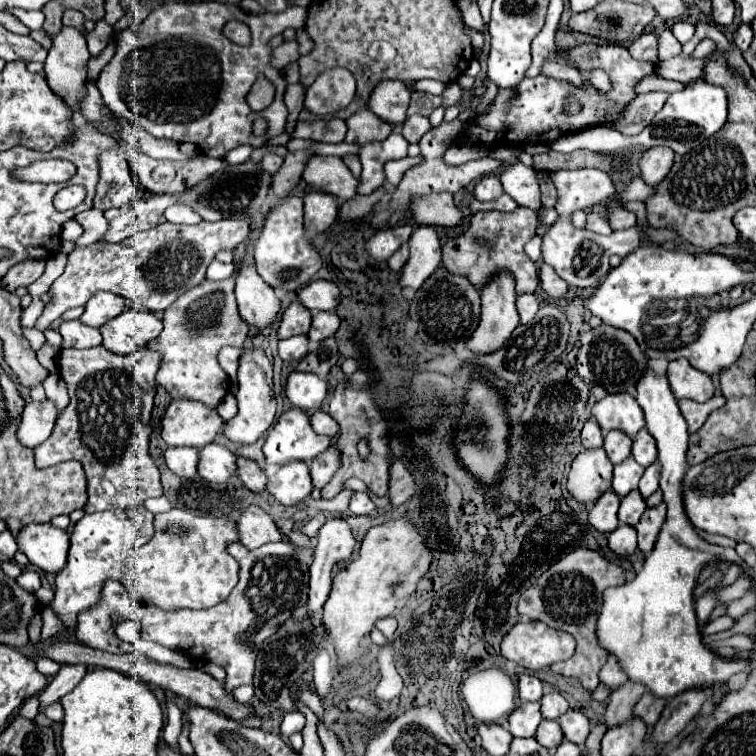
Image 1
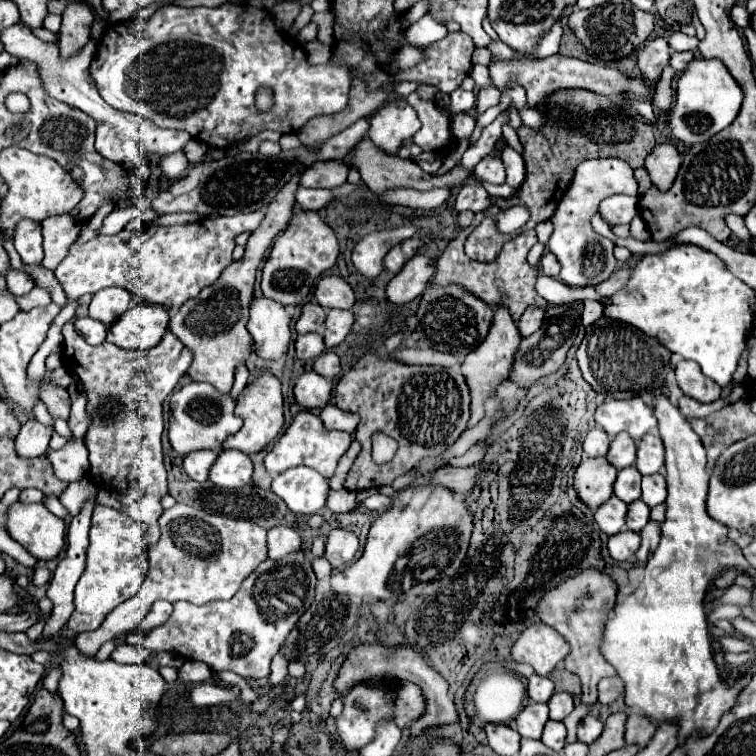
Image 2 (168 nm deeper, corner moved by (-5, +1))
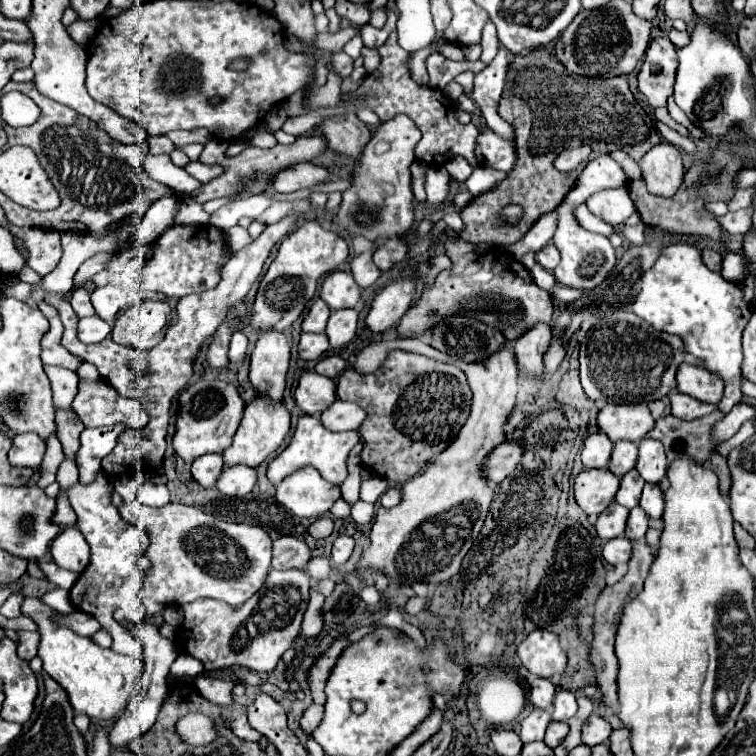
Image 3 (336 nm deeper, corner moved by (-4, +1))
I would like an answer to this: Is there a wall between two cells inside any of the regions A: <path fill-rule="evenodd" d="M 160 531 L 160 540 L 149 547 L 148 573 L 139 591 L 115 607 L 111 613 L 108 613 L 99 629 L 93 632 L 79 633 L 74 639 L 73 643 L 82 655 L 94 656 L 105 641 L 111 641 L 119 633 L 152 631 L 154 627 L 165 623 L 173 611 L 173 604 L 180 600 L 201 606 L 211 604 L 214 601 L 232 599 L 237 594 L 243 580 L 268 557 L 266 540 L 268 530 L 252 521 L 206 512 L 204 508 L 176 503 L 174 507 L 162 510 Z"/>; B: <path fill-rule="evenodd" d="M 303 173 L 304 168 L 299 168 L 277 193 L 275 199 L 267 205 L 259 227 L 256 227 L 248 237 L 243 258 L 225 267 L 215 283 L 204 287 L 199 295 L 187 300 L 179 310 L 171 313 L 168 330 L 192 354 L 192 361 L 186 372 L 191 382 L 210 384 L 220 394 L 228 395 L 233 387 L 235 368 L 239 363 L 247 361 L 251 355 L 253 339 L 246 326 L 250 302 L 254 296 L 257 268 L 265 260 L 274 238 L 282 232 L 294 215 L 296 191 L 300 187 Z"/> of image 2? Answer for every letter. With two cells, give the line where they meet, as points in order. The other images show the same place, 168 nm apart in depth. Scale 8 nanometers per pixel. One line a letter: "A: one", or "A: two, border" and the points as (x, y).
A: two, border (172, 604), (167, 600), (157, 599), (149, 607), (135, 628), (136, 630)
B: one

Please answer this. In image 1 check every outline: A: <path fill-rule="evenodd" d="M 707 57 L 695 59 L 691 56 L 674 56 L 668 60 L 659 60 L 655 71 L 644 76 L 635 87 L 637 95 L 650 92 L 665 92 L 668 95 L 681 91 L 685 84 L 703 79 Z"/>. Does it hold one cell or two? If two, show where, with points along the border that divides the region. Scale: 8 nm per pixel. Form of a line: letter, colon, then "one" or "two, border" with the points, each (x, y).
A: two, border (655, 70), (663, 77), (674, 79), (684, 84)

